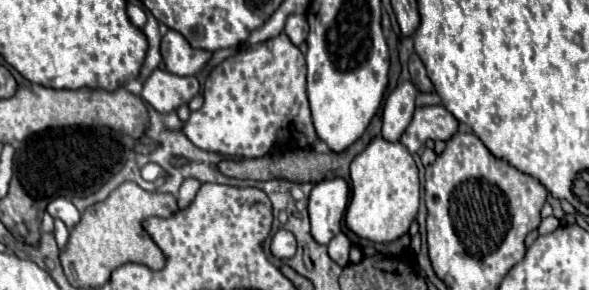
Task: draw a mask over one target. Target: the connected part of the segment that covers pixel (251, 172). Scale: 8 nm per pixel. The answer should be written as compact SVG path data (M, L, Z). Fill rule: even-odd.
M376 116L370 126L366 128L366 132L350 146L346 148L344 152L332 152L332 150L290 150L290 152L274 152L274 154L268 154L264 158L258 158L258 160L240 160L240 162L234 162L234 160L222 160L220 162L220 170L222 174L226 176L232 176L232 178L252 178L252 180L278 180L278 178L284 178L284 180L290 180L290 182L310 182L310 184L318 184L322 180L330 180L330 178L344 178L346 182L351 185L349 166L350 162L354 160L354 156L358 156L366 146L368 142L380 134L380 116Z

